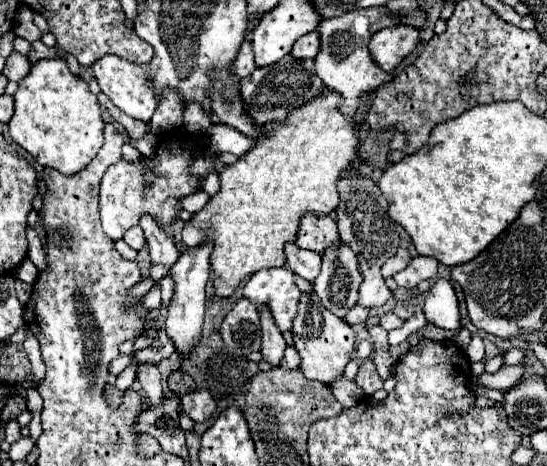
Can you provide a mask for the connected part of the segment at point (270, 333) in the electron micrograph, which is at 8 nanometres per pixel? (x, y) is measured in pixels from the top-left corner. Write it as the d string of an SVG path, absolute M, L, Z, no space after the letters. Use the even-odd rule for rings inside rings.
M268 306L260 308L260 318L262 318L262 356L274 366L278 366L286 348L284 336L274 324L274 318L268 312Z

